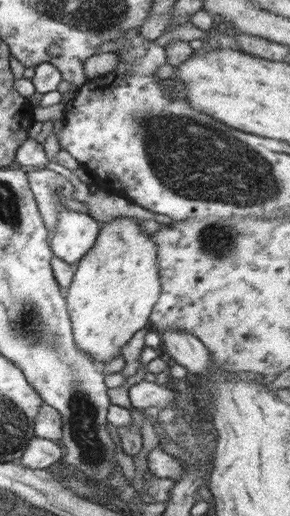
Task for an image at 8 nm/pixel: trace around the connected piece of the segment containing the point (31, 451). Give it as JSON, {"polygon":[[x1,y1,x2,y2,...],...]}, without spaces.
{"polygon":[[35,436,24,449,24,455,19,458,19,464,33,469,45,469,62,458,63,453,64,447,60,447,53,440]]}

